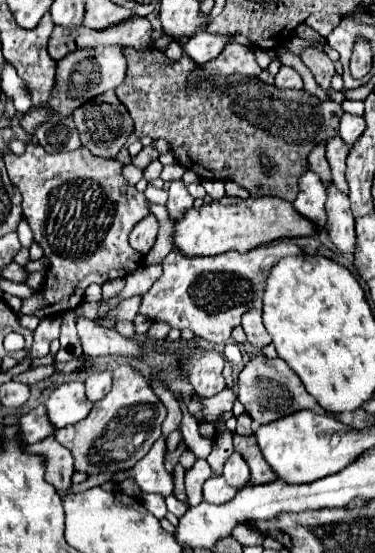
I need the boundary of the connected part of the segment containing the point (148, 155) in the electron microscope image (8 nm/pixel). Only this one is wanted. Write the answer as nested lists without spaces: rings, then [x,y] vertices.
[[[150,144],[150,146],[146,146],[146,148],[142,148],[142,152],[132,160],[132,164],[134,166],[140,166],[140,168],[144,168],[144,166],[148,166],[152,160],[158,160],[158,156],[160,156],[160,152]]]

